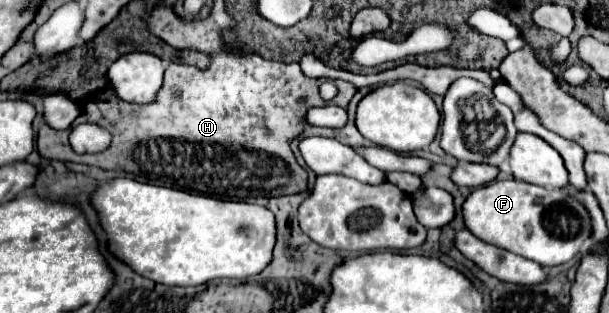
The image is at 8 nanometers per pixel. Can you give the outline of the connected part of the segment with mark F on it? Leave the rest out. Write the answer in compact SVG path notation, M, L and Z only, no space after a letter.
M493 181L493 185L477 187L463 203L463 215L465 227L479 239L545 267L571 261L583 245L593 241L591 217L581 201L561 189L545 189L525 181Z

